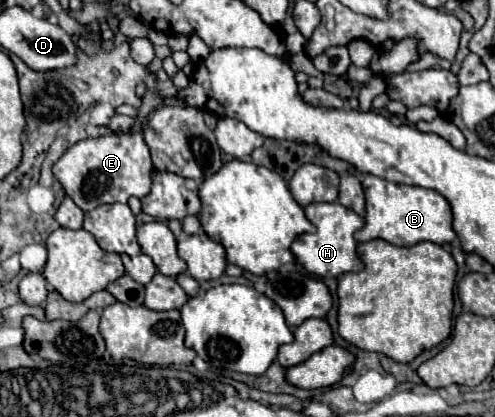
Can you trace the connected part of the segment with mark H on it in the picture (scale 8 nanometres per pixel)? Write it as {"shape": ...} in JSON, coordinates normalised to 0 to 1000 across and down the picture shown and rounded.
{"shape":[[[628,487],[616,496],[620,525],[636,540],[636,559],[616,559],[592,578],[596,621],[632,659],[685,664],[705,650],[729,650],[737,635],[721,616],[721,578],[713,559],[737,540],[737,525],[689,487]]]}

